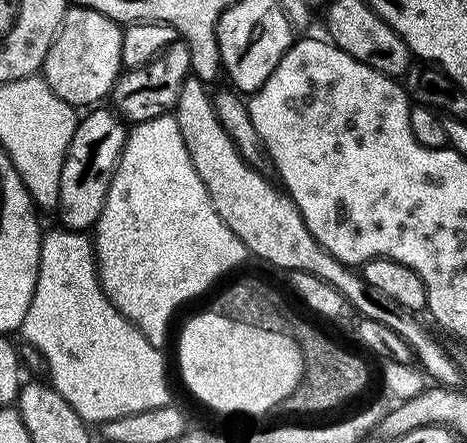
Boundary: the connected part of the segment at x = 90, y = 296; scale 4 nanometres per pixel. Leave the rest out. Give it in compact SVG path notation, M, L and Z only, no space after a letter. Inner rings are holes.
M56 227L56 232L47 232L43 238L41 246L41 254L39 255L39 273L37 274L37 286L33 290L33 298L29 302L29 310L23 319L23 327L21 335L36 348L37 351L43 352L43 360L47 363L47 368L51 372L55 372L58 368L63 368L63 372L67 377L64 378L62 387L65 389L63 397L65 402L69 402L69 406L73 406L73 410L84 422L104 422L107 420L119 419L122 416L135 415L141 411L147 411L150 408L165 407L169 404L167 398L167 372L163 369L163 352L155 348L150 342L142 336L131 323L111 304L110 298L103 293L103 287L99 285L99 269L95 267L95 246L92 237L87 232L71 232L65 227Z

